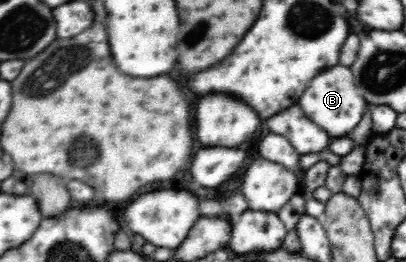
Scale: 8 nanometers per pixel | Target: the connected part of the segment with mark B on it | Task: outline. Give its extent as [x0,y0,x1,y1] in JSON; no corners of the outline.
[298,65,367,139]

